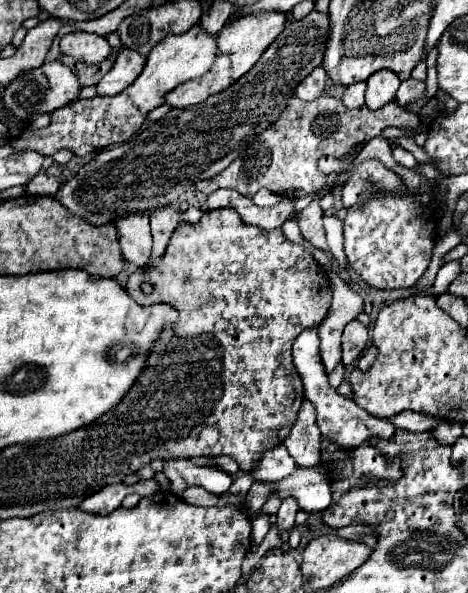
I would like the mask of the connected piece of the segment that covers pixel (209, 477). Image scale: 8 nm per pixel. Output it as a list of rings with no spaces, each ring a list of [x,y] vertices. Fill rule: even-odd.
[[[187,458],[163,460],[163,474],[169,478],[173,492],[181,494],[187,486],[203,486],[213,494],[223,494],[231,486],[231,476],[217,466],[195,466]]]

